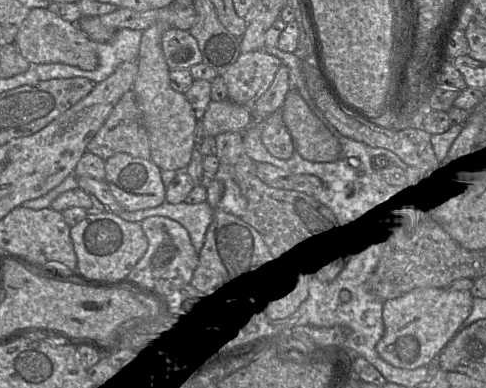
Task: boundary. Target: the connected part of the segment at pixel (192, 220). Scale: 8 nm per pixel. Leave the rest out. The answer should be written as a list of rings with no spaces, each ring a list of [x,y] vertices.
[[[164,201],[154,208],[134,212],[122,210],[116,215],[128,222],[138,223],[150,216],[163,216],[172,219],[188,231],[191,243],[199,254],[204,245],[207,229],[213,220],[214,210],[207,201],[196,204],[186,202],[171,204]]]

